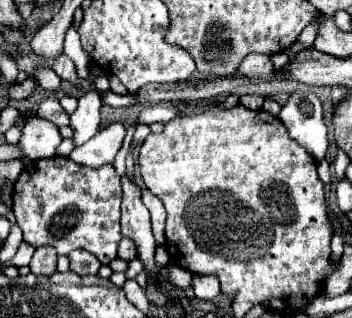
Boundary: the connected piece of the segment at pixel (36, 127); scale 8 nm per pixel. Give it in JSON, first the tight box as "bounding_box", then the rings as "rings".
{"bounding_box":[18,113,62,161],"rings":[[[26,113],[26,119],[28,121],[22,129],[22,139],[18,143],[20,149],[24,149],[24,155],[32,161],[54,157],[56,147],[62,141],[58,127],[32,113]]]}

